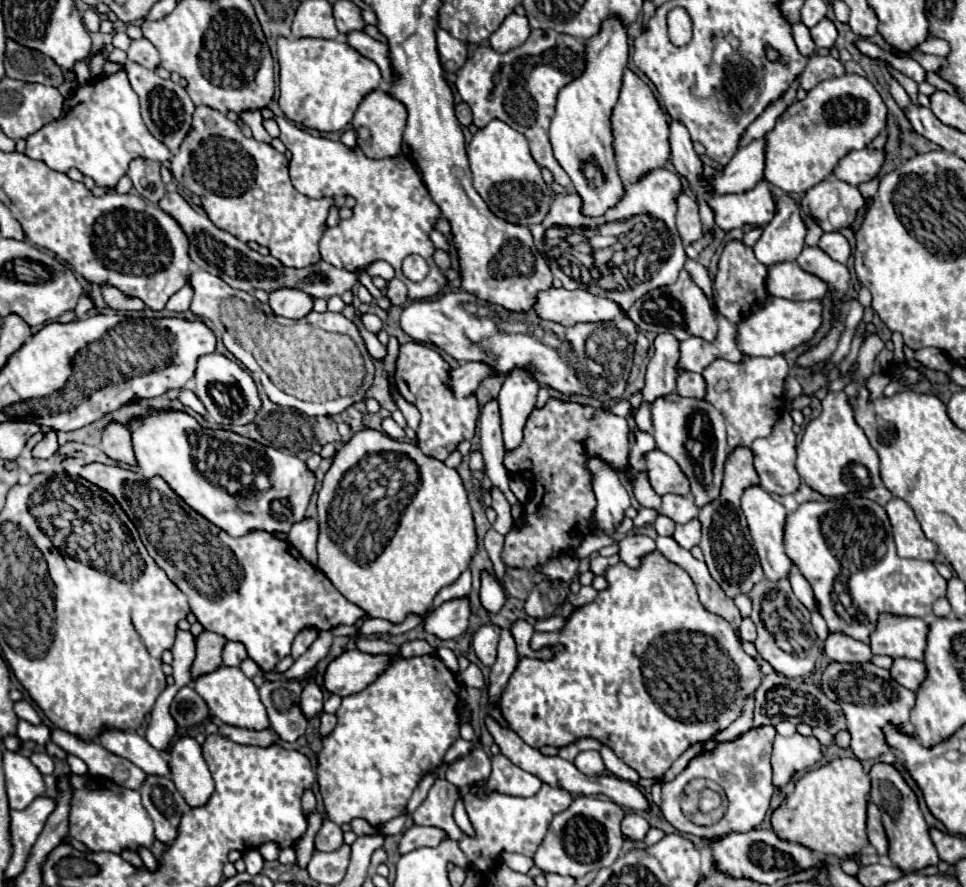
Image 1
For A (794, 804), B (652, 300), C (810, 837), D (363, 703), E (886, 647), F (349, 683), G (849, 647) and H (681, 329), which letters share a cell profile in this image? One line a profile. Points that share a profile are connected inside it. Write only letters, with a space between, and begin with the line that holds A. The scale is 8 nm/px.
A C
B H
D
E
F
G

